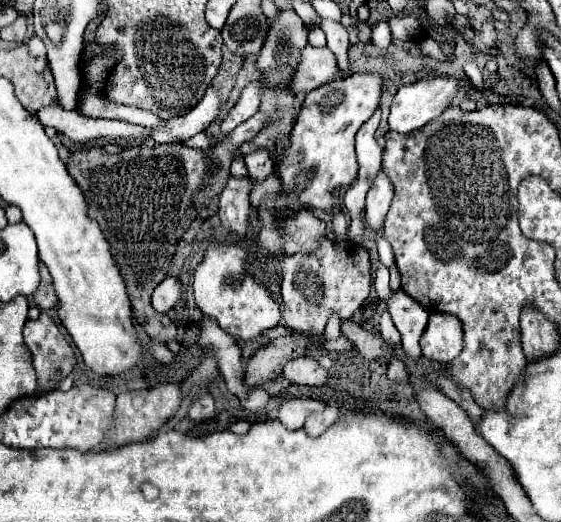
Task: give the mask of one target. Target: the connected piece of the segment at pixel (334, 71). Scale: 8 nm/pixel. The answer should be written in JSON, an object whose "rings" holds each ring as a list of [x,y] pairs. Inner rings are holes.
{"rings":[[[306,45],[300,51],[300,61],[290,77],[288,93],[308,93],[340,75],[338,63],[334,53],[328,47],[316,49],[312,45]]]}

